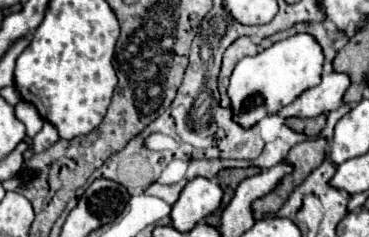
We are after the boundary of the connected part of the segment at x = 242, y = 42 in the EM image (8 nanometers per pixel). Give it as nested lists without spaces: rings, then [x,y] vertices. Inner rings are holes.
[[[242,36],[238,38],[236,42],[232,42],[228,46],[228,50],[224,52],[224,60],[222,60],[222,70],[220,70],[220,76],[218,76],[218,90],[220,90],[220,106],[222,108],[230,108],[230,100],[226,96],[226,88],[228,88],[228,78],[236,66],[236,62],[244,56],[250,56],[250,54],[258,54],[258,46],[248,38],[248,36]]]

